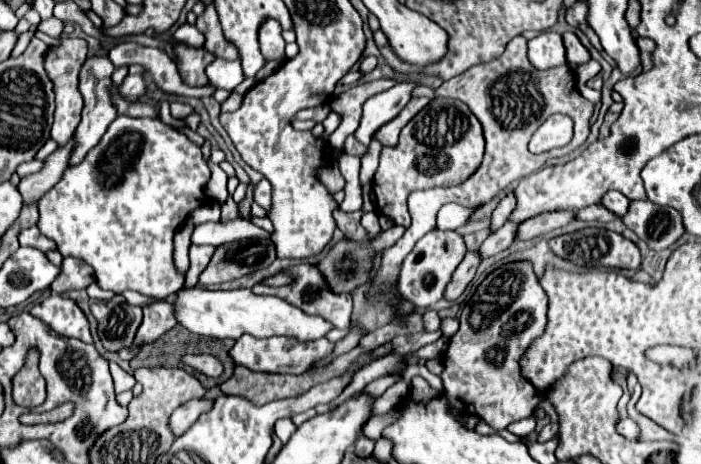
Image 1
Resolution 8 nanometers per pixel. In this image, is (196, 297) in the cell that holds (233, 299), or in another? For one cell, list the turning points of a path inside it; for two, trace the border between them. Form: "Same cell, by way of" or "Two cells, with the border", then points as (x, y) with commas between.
Same cell, by way of (214, 299)

